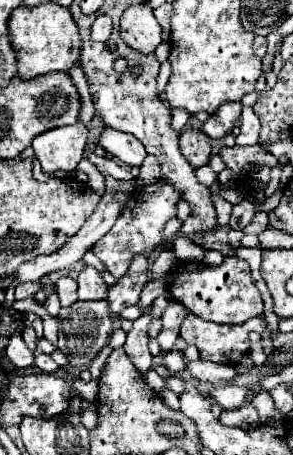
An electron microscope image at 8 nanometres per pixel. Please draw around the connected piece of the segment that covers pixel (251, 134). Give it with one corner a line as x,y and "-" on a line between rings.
244,108
242,110
242,126
240,126
240,134
236,136
236,144
238,146
248,146
248,144
258,144
258,134
260,134
260,120
254,114
252,108

